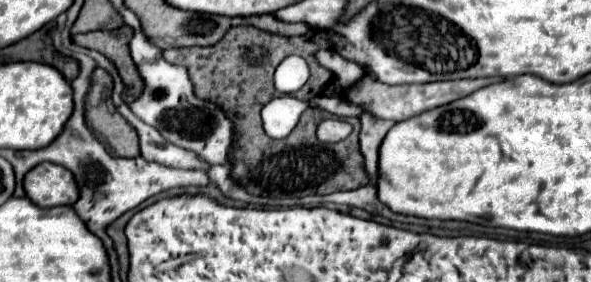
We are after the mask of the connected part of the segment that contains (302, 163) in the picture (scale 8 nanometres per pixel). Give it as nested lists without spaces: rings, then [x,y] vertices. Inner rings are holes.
[[[249,25],[249,27],[229,29],[227,35],[213,47],[167,49],[163,51],[163,57],[169,63],[185,65],[195,85],[195,93],[203,99],[215,101],[219,107],[223,107],[227,117],[237,123],[239,139],[229,153],[229,159],[233,165],[231,175],[237,181],[241,181],[241,185],[249,193],[275,199],[275,197],[327,195],[333,191],[357,189],[369,183],[363,155],[359,151],[359,131],[361,131],[359,119],[349,119],[349,123],[353,125],[353,133],[339,143],[321,143],[317,139],[315,135],[317,125],[323,119],[331,117],[331,113],[317,107],[305,109],[297,127],[285,139],[271,139],[263,131],[263,123],[259,115],[263,105],[275,97],[281,97],[281,93],[273,85],[273,73],[277,65],[289,55],[299,55],[307,61],[307,65],[311,67],[311,77],[297,93],[293,93],[293,97],[309,101],[317,95],[323,95],[323,91],[327,89],[327,83],[333,81],[333,73],[323,65],[319,65],[315,53],[319,49],[333,49],[333,47],[335,43],[331,43],[329,33],[321,29],[311,29],[303,37],[279,37]],[[251,47],[261,47],[265,51],[263,61],[251,63],[247,59],[247,51]]]

